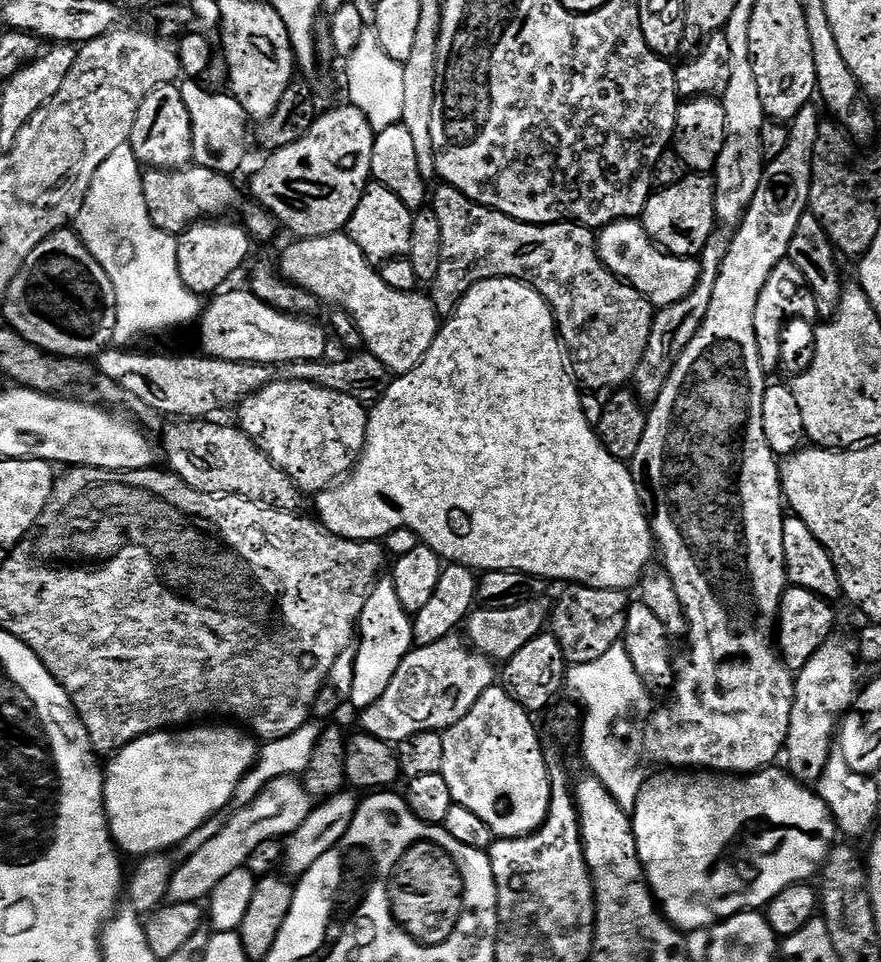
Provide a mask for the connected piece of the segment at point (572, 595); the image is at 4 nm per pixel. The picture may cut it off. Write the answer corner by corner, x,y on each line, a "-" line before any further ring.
569,583
568,588
560,597
550,612
550,631
554,638
558,638
558,646
562,646
562,654
569,665
581,664
582,662
594,662
602,658
610,646
621,643
624,638
626,626
626,614
630,603
629,593
619,588
595,588
585,584

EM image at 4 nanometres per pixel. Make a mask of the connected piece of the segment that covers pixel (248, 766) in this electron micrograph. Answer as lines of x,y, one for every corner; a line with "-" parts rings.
200,726
151,732
148,736
130,742
111,757
112,765
107,765
104,773
104,812
108,816
112,839
121,853
128,855
129,852
135,858
143,858
172,850
168,848
175,844
176,847
183,845
200,826
216,813
221,813
226,808
224,806
233,801
235,788
253,768
257,760
258,744
247,731
239,727
196,727

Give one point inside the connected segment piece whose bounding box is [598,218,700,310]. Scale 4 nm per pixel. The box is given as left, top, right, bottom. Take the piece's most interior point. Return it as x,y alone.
626,248

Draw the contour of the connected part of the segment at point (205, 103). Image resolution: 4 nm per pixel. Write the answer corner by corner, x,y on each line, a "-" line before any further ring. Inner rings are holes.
188,78
179,85
182,102
190,110
192,127
192,164
197,168
218,170
224,176
232,176
244,164
248,152
248,124
250,117
236,101
236,97
224,92
211,92
200,82
-
185,83
185,84
184,84

